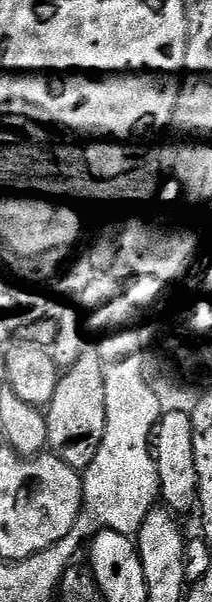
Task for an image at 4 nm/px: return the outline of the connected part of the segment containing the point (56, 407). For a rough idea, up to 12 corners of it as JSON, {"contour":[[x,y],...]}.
{"contour":[[98,362],[76,365],[45,408],[47,447],[83,473],[105,434]]}

